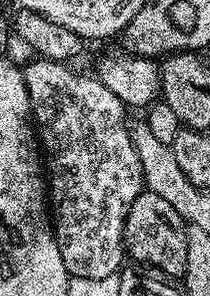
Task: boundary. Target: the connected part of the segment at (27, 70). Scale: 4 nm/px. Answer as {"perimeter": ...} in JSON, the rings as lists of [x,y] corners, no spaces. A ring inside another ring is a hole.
{"perimeter":[[[46,58],[30,60],[22,70],[22,76],[26,81],[28,100],[30,101],[30,116],[36,127],[36,138],[40,143],[41,153],[44,155],[44,170],[48,175],[48,210],[52,215],[54,227],[54,239],[58,241],[60,256],[64,256],[64,268],[71,278],[83,278],[84,280],[100,280],[100,276],[112,276],[118,274],[124,266],[124,247],[122,237],[124,236],[124,224],[128,216],[128,208],[132,208],[132,200],[140,196],[144,189],[142,181],[142,161],[134,148],[134,142],[130,138],[131,127],[126,126],[126,114],[128,107],[122,103],[120,96],[115,96],[104,88],[104,84],[97,77],[89,78],[86,74],[77,74],[76,71],[64,62],[50,62]]]}

